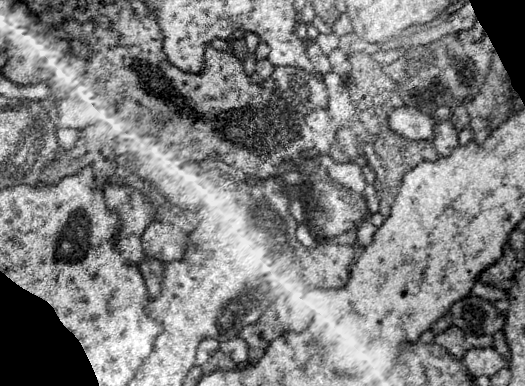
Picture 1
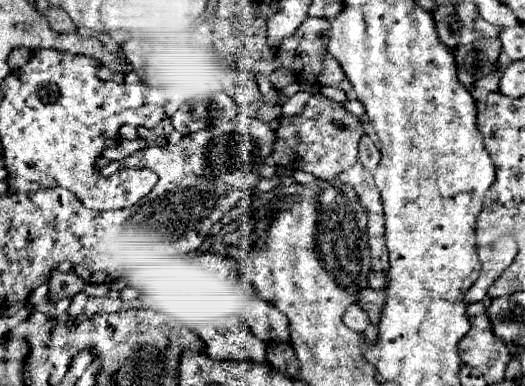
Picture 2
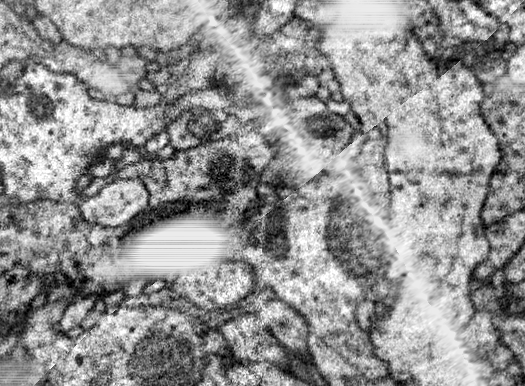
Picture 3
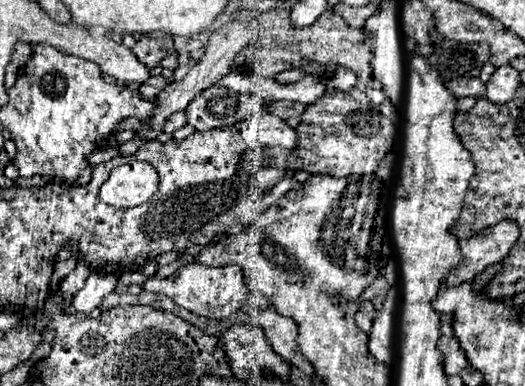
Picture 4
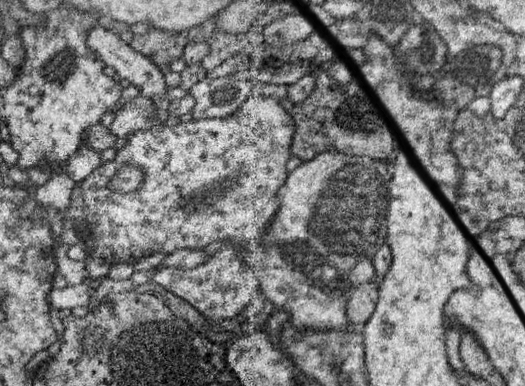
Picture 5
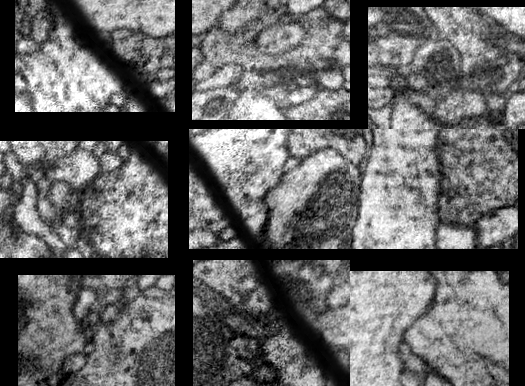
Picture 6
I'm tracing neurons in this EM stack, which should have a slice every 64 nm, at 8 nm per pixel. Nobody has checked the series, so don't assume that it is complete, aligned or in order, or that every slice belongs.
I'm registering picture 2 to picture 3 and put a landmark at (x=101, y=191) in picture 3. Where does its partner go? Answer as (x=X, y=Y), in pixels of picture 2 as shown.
(x=108, y=174)

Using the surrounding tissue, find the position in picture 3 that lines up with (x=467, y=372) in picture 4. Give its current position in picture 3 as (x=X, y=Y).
(x=496, y=357)

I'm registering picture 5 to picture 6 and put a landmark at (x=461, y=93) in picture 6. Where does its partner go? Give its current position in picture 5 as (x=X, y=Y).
(x=446, y=83)

